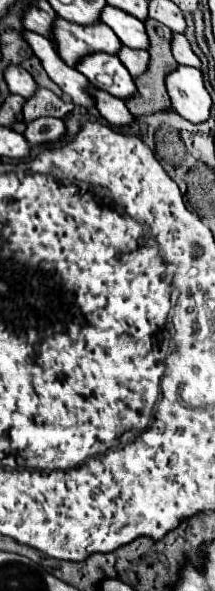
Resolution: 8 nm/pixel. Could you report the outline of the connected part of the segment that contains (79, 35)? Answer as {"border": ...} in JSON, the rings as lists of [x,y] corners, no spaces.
{"border":[[[58,18],[52,24],[52,38],[60,58],[68,66],[74,66],[76,60],[80,60],[80,56],[86,56],[88,52],[116,54],[116,48],[120,48],[118,36],[102,22],[82,26],[82,24],[72,24],[64,18]]]}

